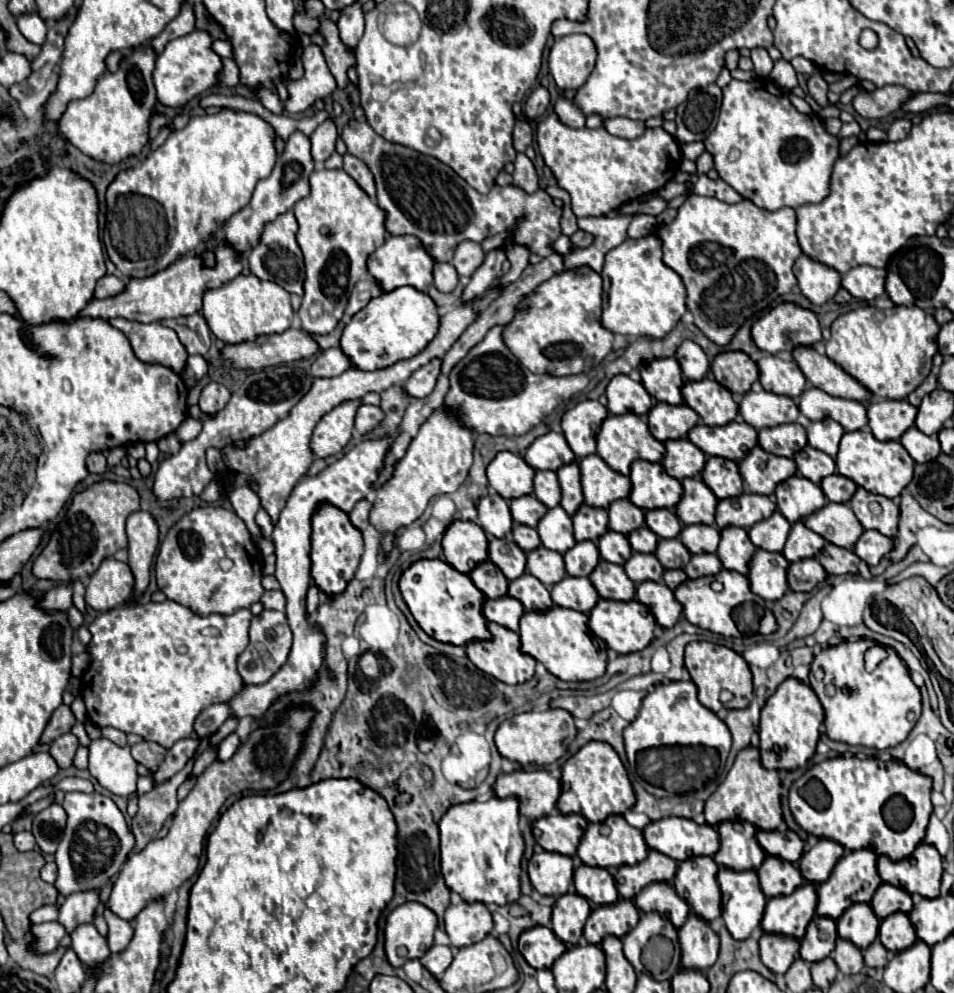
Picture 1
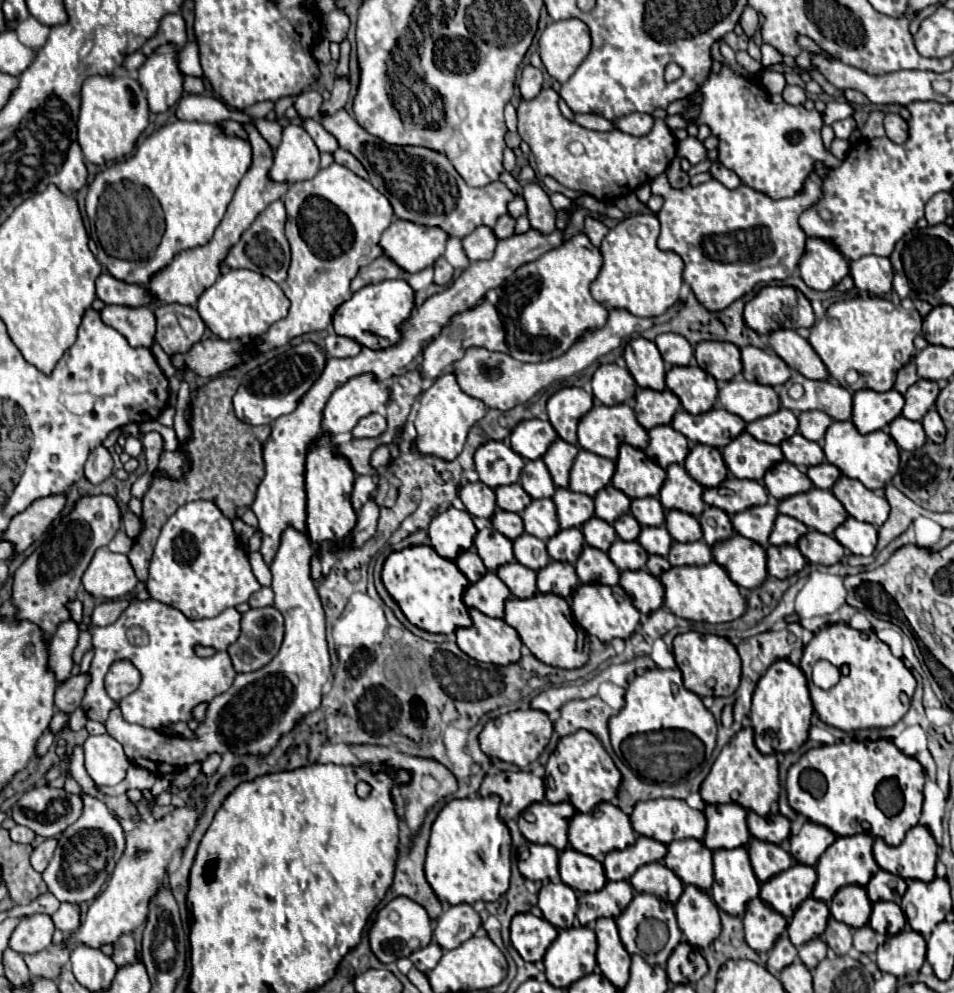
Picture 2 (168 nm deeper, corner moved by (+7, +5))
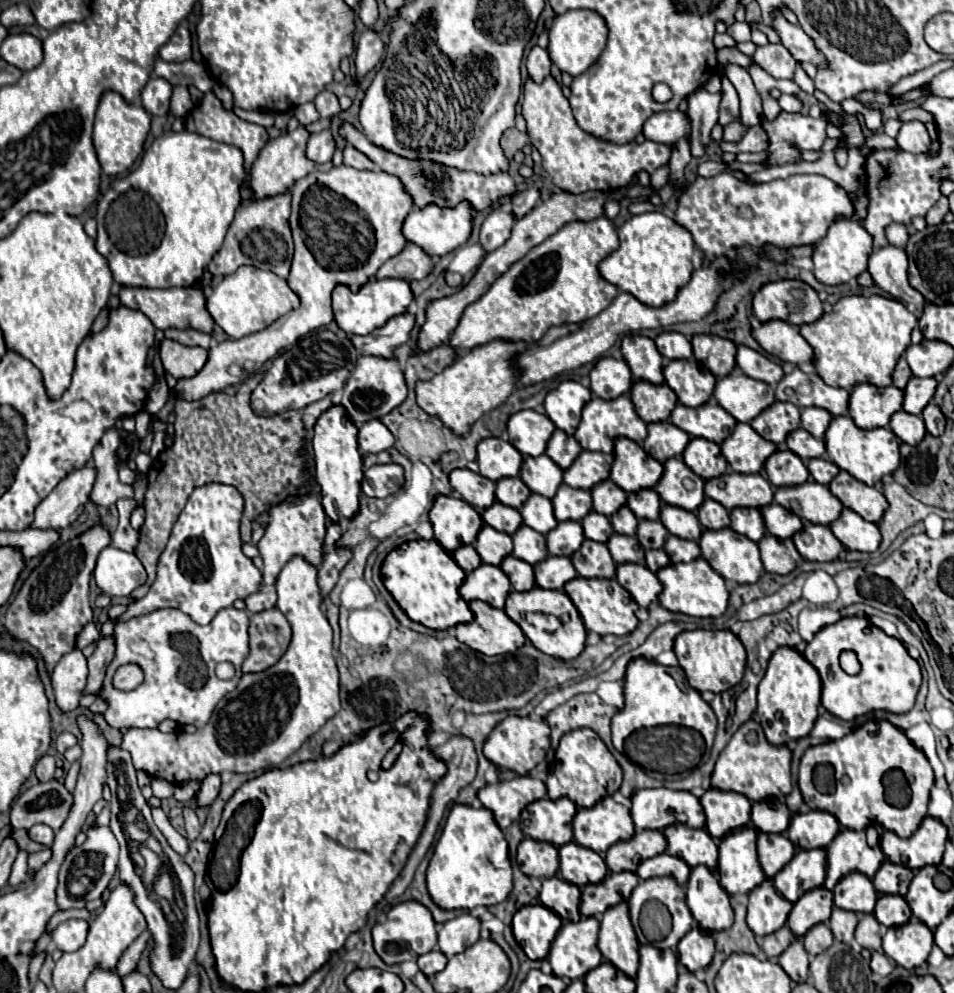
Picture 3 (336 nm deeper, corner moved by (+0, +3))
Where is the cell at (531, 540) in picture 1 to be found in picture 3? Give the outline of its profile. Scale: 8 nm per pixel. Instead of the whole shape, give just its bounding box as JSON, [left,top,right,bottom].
[482,501,522,535]

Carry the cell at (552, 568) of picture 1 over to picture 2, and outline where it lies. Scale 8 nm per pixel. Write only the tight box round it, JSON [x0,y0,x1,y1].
[513,533,549,571]

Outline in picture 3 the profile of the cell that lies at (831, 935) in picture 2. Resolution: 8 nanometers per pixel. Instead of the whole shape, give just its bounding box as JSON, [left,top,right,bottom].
[828,907,858,943]

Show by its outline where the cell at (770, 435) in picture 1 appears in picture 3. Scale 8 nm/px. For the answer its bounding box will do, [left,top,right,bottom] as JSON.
[750,401,800,445]

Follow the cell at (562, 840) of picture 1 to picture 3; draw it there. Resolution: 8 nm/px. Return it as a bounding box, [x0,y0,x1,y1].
[520,797,576,847]

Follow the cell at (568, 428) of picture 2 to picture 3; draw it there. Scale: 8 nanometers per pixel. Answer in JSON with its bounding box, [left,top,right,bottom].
[544,381,592,435]

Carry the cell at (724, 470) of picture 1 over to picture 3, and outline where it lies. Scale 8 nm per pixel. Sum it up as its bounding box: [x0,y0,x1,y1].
[682,437,728,479]

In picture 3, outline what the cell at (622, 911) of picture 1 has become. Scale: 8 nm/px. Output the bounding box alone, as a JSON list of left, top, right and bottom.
[580,871,640,915]

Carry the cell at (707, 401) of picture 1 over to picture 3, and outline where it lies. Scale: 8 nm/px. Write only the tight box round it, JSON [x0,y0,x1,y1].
[664,359,716,407]

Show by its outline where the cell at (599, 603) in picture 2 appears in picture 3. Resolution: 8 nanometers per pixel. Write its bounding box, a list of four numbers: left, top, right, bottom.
[564,577,638,635]

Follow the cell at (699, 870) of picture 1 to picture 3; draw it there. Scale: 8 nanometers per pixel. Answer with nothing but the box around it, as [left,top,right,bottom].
[664,823,718,867]

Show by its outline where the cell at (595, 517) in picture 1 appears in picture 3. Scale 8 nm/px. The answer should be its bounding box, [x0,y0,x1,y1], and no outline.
[552,483,592,521]

